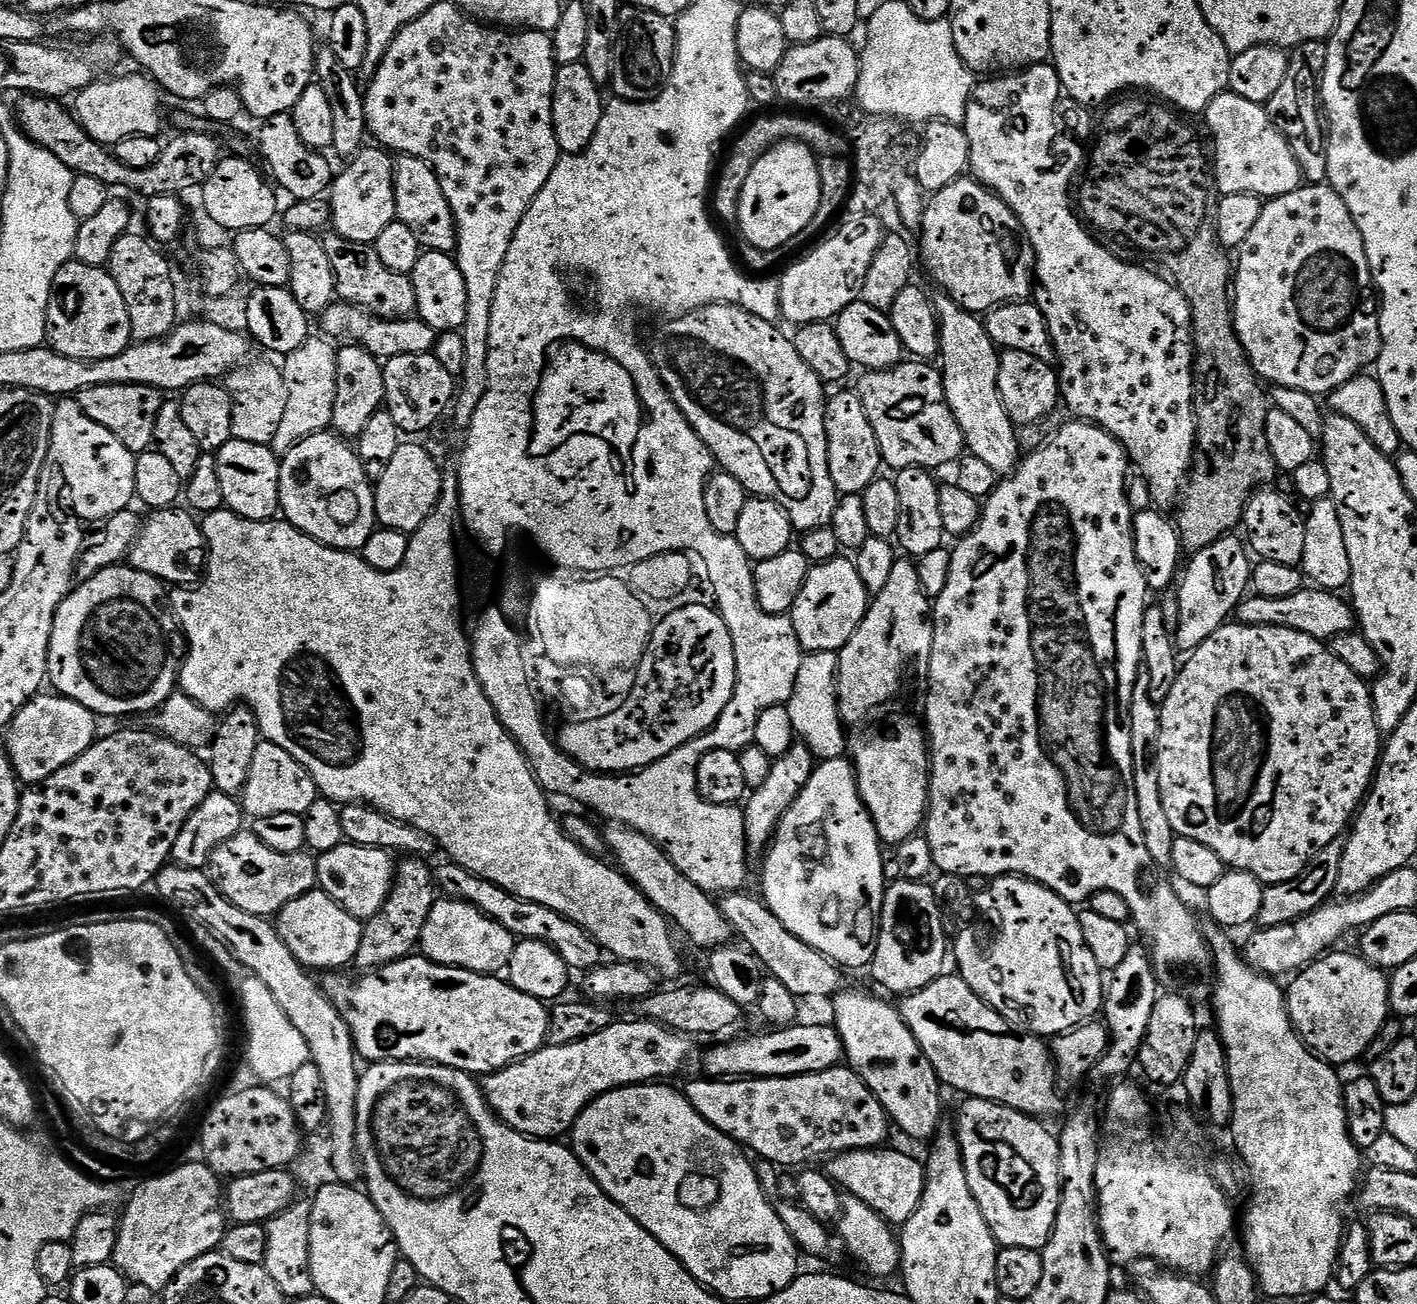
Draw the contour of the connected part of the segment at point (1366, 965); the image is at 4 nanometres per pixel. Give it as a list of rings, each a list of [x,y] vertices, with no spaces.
[[[1332,950],[1315,959],[1307,968],[1300,969],[1291,977],[1292,985],[1287,985],[1288,1016],[1292,1020],[1296,1032],[1304,1039],[1307,1048],[1312,1049],[1321,1060],[1327,1060],[1333,1066],[1348,1064],[1351,1060],[1363,1057],[1367,1053],[1370,1042],[1382,1030],[1382,1026],[1390,1019],[1388,1007],[1388,976],[1385,969],[1376,968],[1363,956],[1352,952]]]

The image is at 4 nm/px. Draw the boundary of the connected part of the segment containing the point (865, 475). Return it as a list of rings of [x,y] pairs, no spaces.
[[[854,390],[836,392],[833,396],[831,393],[824,405],[824,425],[830,478],[837,493],[845,496],[864,493],[866,486],[870,486],[870,482],[881,475],[882,461],[878,438],[874,438],[874,426],[870,426],[870,418],[866,418],[860,395]]]

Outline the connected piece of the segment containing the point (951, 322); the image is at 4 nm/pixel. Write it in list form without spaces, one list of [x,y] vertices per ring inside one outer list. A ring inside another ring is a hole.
[[[940,294],[937,297],[934,300],[934,307],[936,319],[940,322],[938,367],[944,377],[944,397],[962,430],[965,449],[974,458],[982,458],[982,462],[988,463],[990,470],[994,470],[997,477],[1007,477],[1016,471],[1016,465],[1022,459],[1022,451],[1020,452],[1020,440],[1016,437],[1017,425],[1013,424],[1012,419],[1006,414],[998,390],[1000,352],[990,338],[990,334],[986,334],[983,319],[979,315],[966,311],[961,304],[954,303],[949,296]]]

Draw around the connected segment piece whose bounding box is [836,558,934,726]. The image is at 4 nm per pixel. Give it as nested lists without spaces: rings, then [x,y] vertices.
[[[898,558],[894,562],[894,571],[890,573],[886,586],[882,586],[882,590],[875,593],[874,599],[869,603],[868,613],[862,618],[858,630],[838,653],[840,665],[836,671],[836,689],[840,718],[845,725],[860,724],[875,708],[890,703],[900,692],[904,671],[907,670],[911,660],[928,661],[934,642],[931,613],[933,607],[933,601],[924,593],[922,584],[918,582],[918,570],[915,563],[908,558]]]

